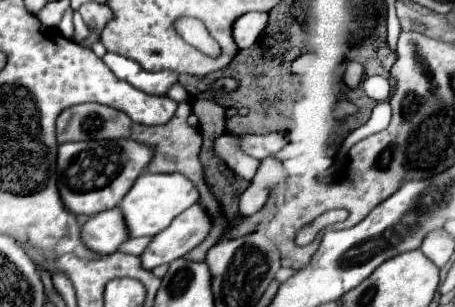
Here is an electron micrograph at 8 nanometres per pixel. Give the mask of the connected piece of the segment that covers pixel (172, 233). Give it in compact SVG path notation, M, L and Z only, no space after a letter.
M200 204L190 206L166 230L154 236L154 240L140 256L142 266L146 270L152 270L160 264L170 264L172 260L186 256L190 250L204 242L210 228L212 218L208 216L208 212Z

